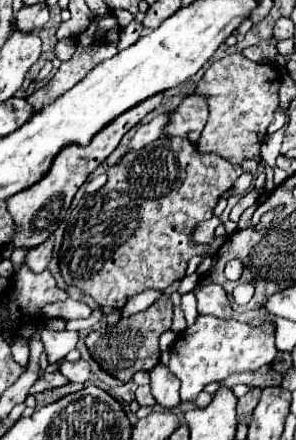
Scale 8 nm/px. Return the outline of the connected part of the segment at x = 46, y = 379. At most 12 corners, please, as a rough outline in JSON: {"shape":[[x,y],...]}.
{"shape":[[58,372],[44,374],[30,388],[30,394],[66,384]]}

